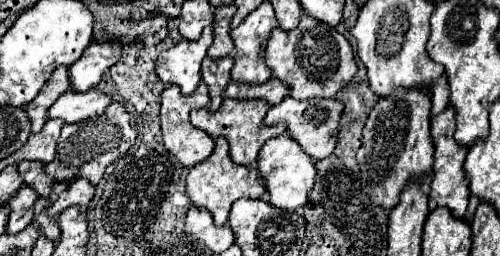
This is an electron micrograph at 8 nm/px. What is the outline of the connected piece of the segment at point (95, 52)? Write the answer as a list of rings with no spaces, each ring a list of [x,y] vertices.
[[[118,41],[108,43],[92,43],[82,57],[70,67],[70,79],[74,91],[88,91],[96,87],[106,69],[110,69],[122,53],[122,45]]]

